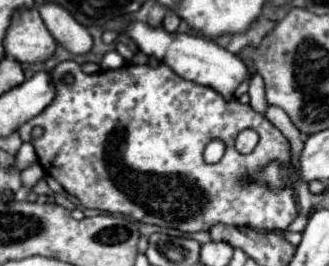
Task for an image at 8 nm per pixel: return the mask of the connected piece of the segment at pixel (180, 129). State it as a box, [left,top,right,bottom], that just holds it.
[18,61,298,233]

